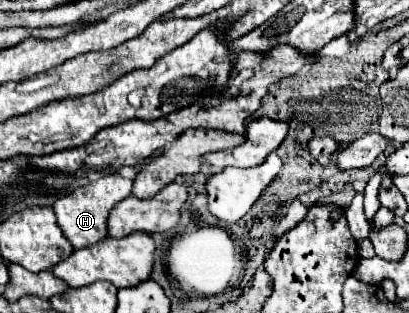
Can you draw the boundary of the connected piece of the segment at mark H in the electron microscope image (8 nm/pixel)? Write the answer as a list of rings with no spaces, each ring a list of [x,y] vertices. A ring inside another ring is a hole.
[[[112,172],[112,174],[96,176],[92,182],[72,190],[66,196],[58,196],[52,208],[54,208],[56,222],[58,222],[60,230],[62,230],[62,234],[70,240],[70,244],[74,248],[86,248],[86,246],[92,246],[92,244],[104,240],[108,236],[106,220],[108,220],[110,208],[116,202],[130,196],[130,190],[132,190],[132,180],[120,176],[118,172]]]

